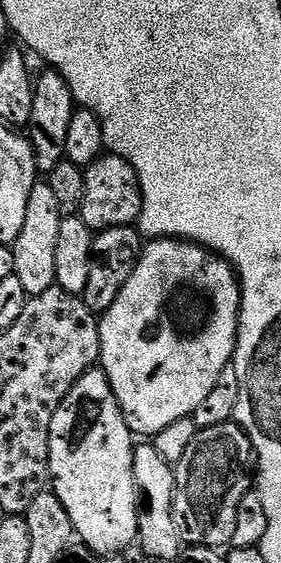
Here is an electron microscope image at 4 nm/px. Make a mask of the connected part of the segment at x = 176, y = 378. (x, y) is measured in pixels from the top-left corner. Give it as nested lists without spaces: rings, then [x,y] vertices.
[[[153,238],[142,247],[141,257],[137,265],[131,270],[131,276],[115,298],[113,305],[100,317],[101,325],[101,359],[99,367],[109,380],[111,390],[117,399],[117,405],[121,407],[123,418],[127,426],[138,437],[152,438],[159,434],[159,430],[167,430],[171,422],[188,420],[194,410],[199,406],[203,398],[216,386],[220,372],[231,364],[233,351],[237,345],[237,317],[241,315],[241,286],[237,279],[237,273],[233,271],[228,260],[218,253],[211,252],[200,244],[191,244],[187,240],[174,240],[172,238]]]

